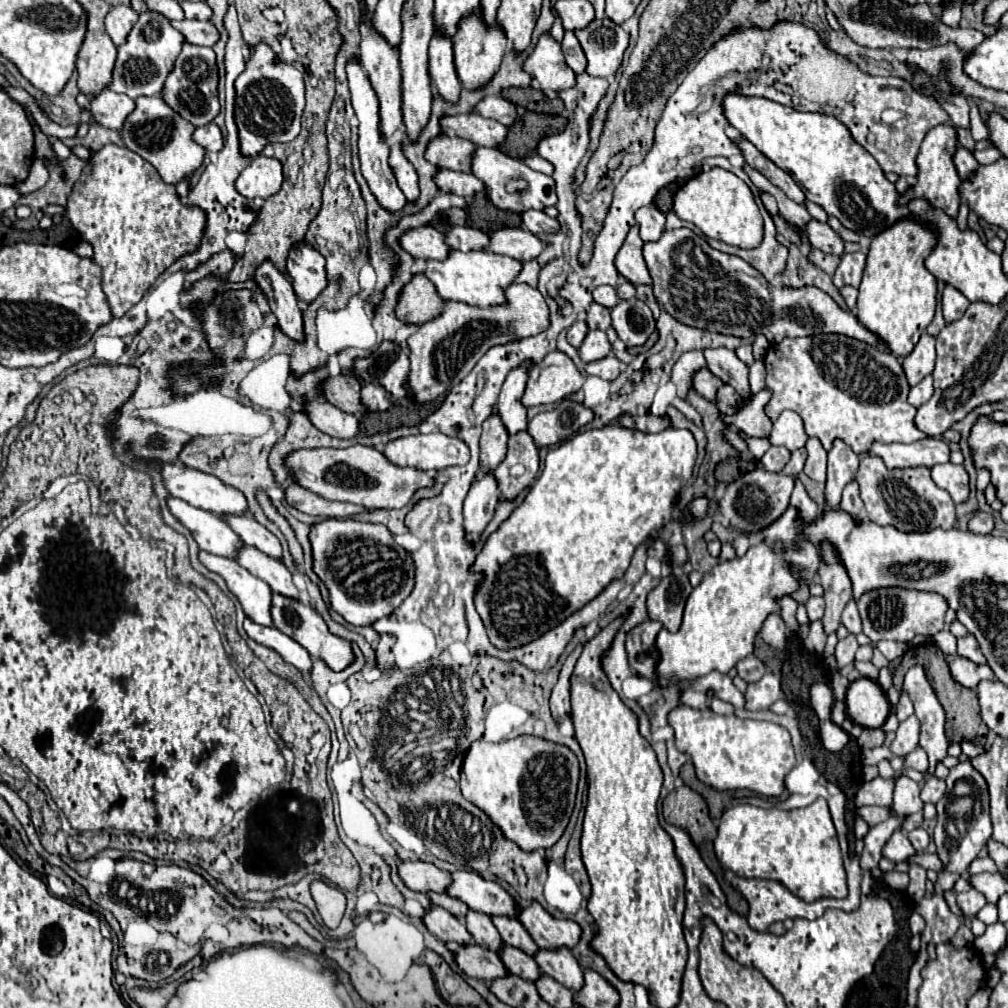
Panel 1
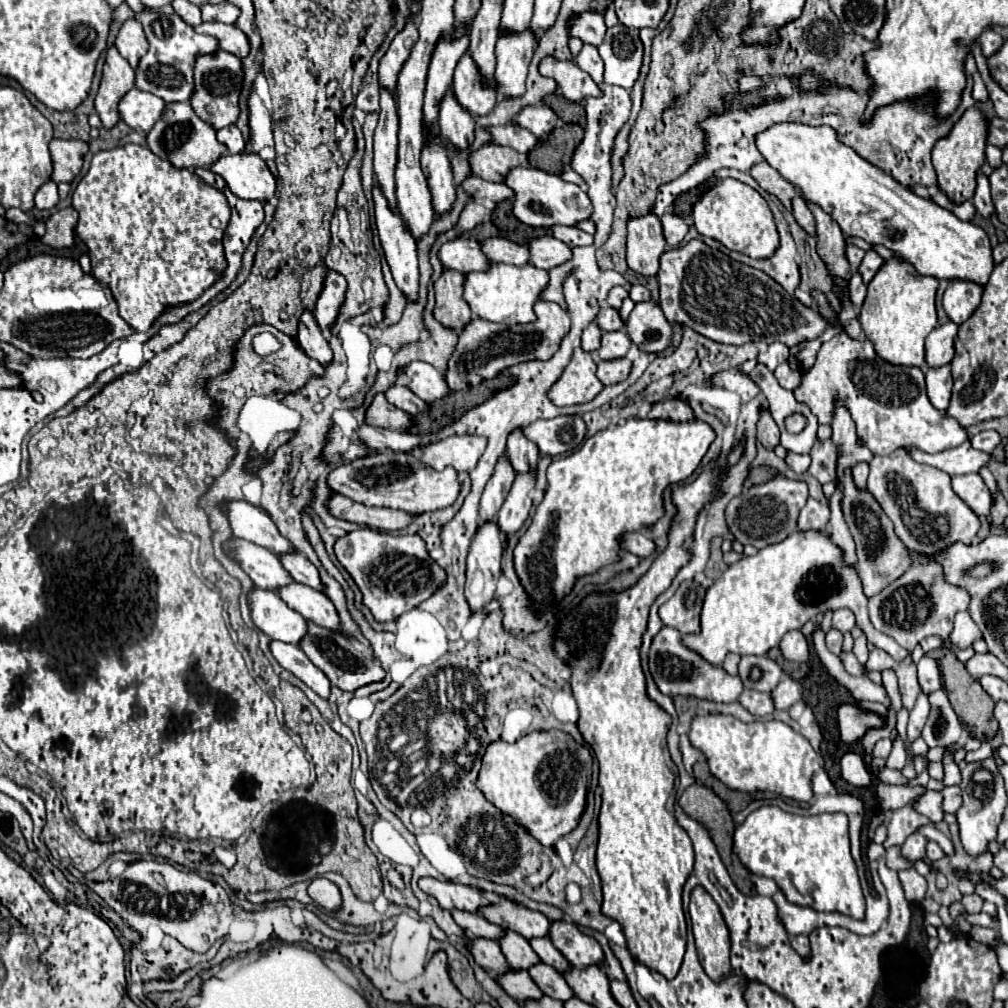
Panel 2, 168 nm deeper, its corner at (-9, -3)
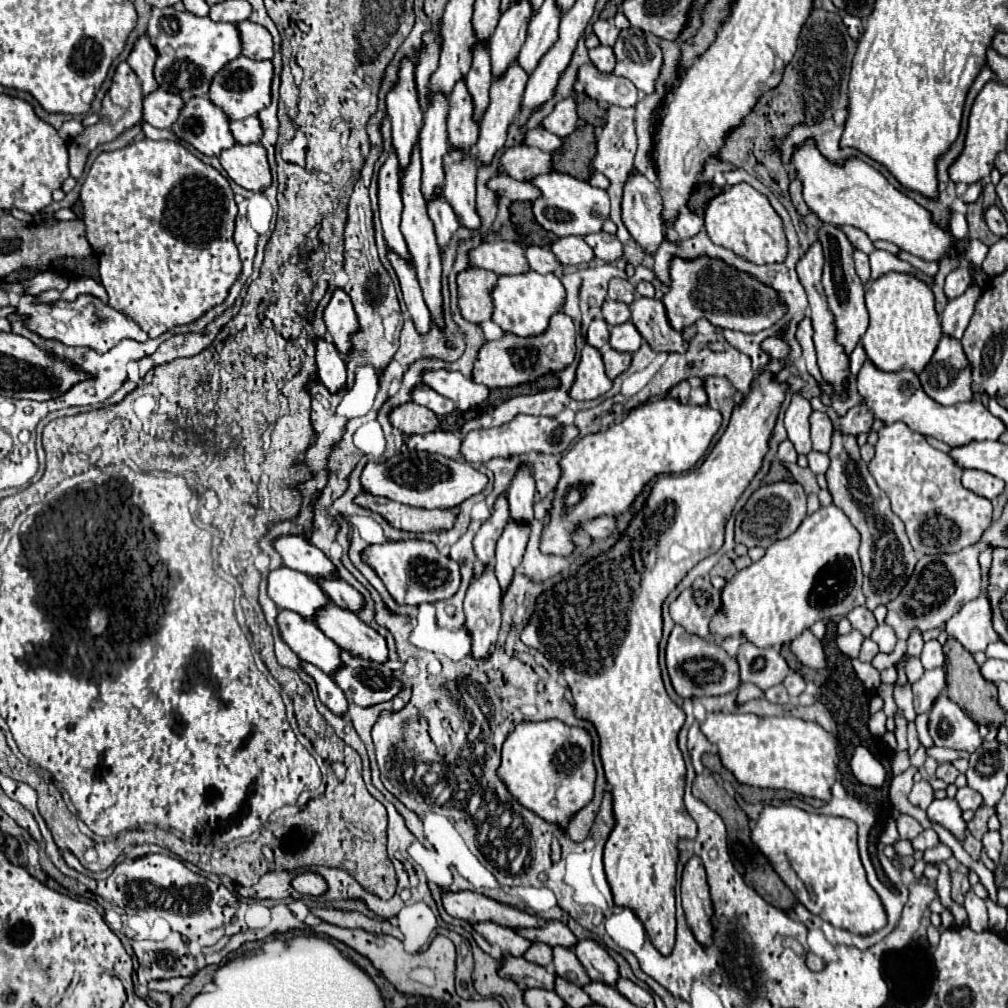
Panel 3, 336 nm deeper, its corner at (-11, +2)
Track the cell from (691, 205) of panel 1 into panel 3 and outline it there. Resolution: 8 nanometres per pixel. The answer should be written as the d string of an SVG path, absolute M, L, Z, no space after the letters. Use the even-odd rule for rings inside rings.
M736 184L716 196L704 214L706 232L712 242L732 250L736 256L750 260L752 264L784 262L788 254L782 220L770 206L768 198L748 184Z

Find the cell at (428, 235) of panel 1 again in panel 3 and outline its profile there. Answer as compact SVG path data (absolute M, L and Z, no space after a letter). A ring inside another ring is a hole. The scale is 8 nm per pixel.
M482 242L476 250L470 252L470 262L478 268L504 276L530 272L524 248L516 242Z

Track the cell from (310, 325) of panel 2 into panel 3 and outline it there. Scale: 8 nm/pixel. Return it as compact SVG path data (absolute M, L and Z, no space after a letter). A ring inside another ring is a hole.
M316 340L316 364L318 380L330 390L330 394L338 394L346 388L346 362L334 344L328 340Z

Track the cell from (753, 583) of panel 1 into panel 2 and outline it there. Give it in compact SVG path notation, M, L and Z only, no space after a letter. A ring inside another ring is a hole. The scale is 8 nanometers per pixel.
M794 531L784 541L766 545L756 555L744 555L730 565L706 591L700 613L700 633L684 635L682 641L710 665L722 665L730 651L738 655L766 655L780 643L786 631L800 629L818 613L840 607L848 607L856 615L856 625L864 631L868 641L874 643L874 647L884 649L896 663L908 655L908 651L894 643L894 639L872 627L868 599L862 591L858 573L842 563L842 551L830 543L828 533Z

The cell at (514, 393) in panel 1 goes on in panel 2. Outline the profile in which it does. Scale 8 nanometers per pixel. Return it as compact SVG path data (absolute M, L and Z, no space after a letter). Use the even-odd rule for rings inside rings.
M522 427L510 431L506 453L516 471L530 471L530 467L536 467L538 463L538 447L524 437Z

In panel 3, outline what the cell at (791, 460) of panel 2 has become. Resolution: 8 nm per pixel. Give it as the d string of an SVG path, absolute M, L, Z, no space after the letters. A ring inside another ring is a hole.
M812 450L808 454L808 464L810 464L810 470L814 474L826 474L826 470L830 466L830 458L828 458L828 454L820 454L820 452Z

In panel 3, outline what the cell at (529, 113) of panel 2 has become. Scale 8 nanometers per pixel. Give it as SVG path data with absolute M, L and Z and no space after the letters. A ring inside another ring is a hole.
M566 98L566 100L558 102L556 108L554 108L554 112L542 122L542 126L546 130L562 136L562 138L570 136L576 130L578 120L580 120L576 108L578 108L578 104L576 104L574 98Z

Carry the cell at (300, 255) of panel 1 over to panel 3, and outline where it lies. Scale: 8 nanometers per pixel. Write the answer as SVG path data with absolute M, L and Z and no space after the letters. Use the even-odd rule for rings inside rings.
M338 288L334 292L330 304L324 310L324 322L326 322L326 328L332 336L332 342L338 348L338 352L344 356L350 356L354 352L350 338L352 338L352 334L356 334L360 330L360 326L358 326L356 312L352 310L352 302L350 302L348 294L344 294L344 290Z

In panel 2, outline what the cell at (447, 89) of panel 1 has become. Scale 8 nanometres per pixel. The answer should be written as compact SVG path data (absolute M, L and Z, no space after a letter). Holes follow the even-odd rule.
M452 87L444 95L438 111L438 131L446 139L448 147L466 149L474 141L474 117L454 97Z

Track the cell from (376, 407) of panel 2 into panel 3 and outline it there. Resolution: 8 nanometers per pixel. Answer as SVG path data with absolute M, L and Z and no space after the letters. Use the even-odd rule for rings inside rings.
M408 402L408 404L402 404L398 406L392 414L390 414L390 422L394 428L398 428L400 432L404 434L426 434L426 432L434 432L438 430L438 416L416 404L416 402Z

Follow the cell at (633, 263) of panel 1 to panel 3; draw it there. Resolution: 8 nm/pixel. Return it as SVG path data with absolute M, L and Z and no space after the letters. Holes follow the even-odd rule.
M630 174L624 186L622 218L630 236L650 254L664 242L664 224L660 218L660 194L644 174Z

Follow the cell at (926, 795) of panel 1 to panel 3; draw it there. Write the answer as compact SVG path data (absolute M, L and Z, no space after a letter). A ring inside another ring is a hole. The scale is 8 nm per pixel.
M964 786L956 794L956 802L960 804L962 810L978 810L982 806L982 796L976 790L972 790L970 786Z

